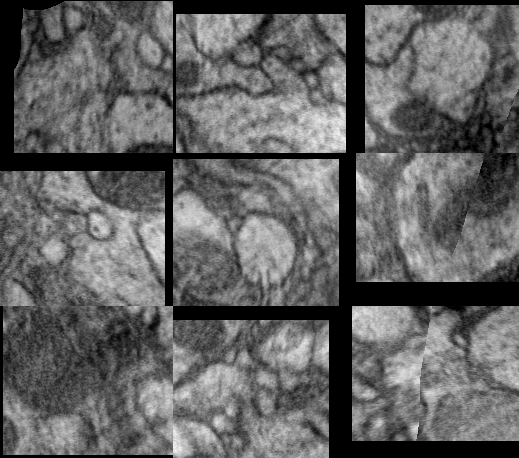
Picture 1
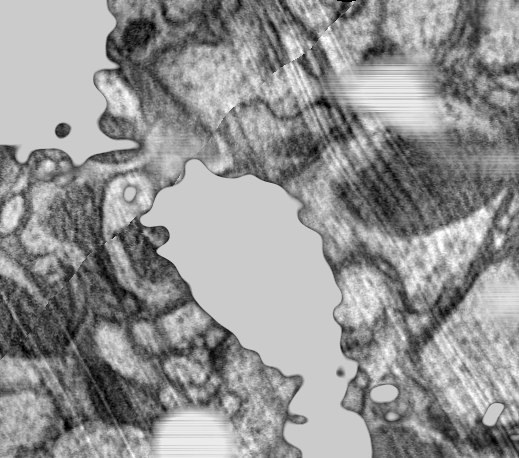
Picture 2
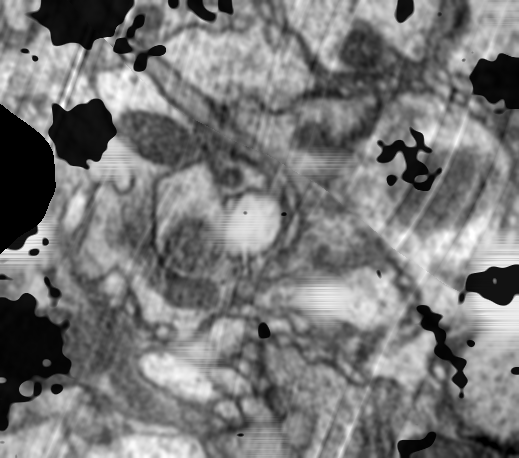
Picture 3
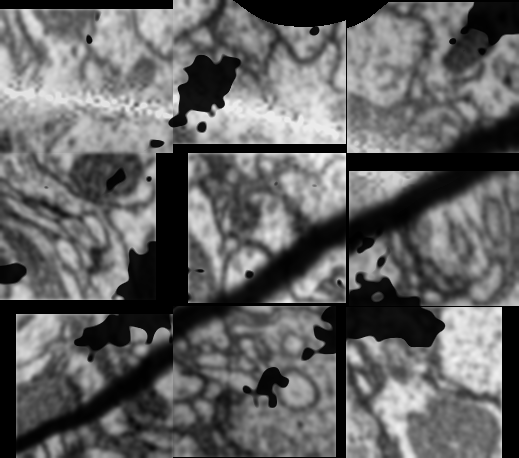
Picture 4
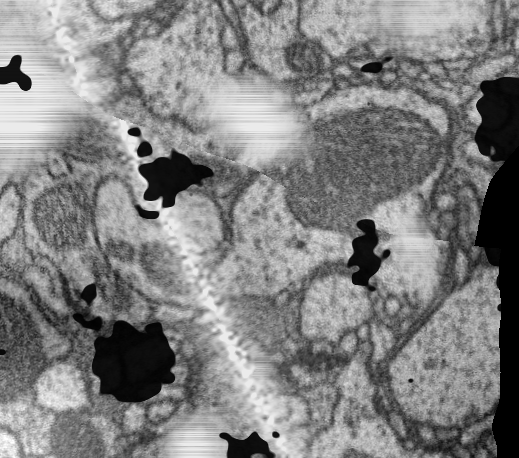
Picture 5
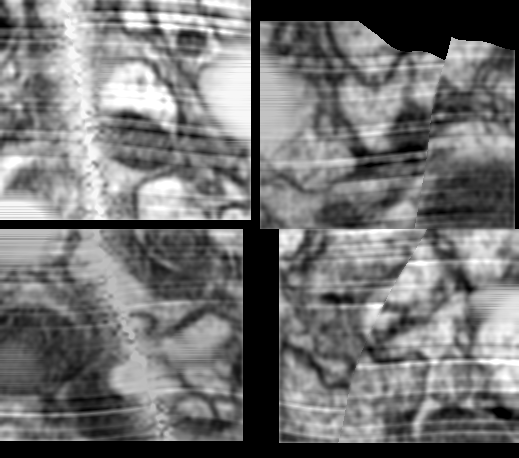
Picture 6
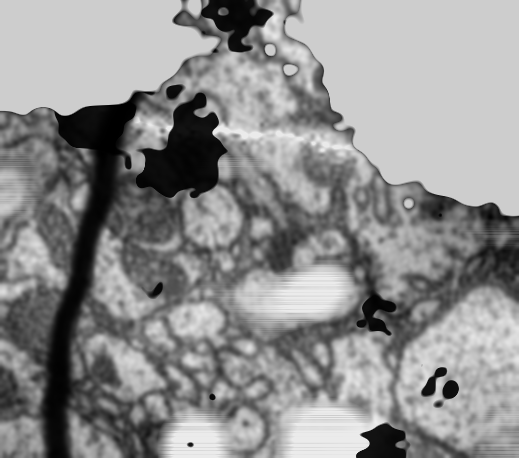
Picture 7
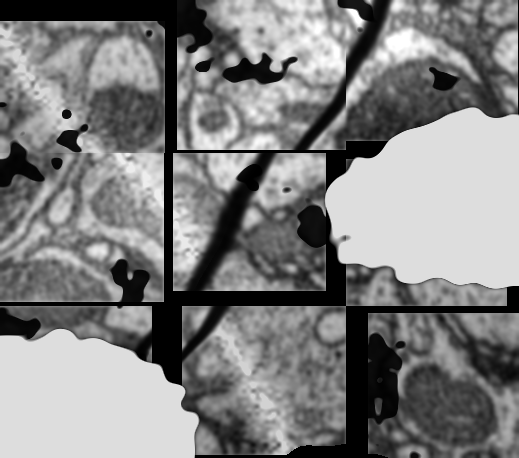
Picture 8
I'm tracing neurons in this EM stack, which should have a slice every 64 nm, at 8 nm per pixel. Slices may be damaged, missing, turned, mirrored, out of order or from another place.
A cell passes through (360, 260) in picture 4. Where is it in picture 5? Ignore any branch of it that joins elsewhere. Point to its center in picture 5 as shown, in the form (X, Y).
(330, 308)

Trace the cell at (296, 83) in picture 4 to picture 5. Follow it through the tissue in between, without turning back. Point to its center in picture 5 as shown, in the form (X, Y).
(274, 43)

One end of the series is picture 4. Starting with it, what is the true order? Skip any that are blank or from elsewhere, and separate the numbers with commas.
4, 7, 1, 3, 6, 2, 8, 5

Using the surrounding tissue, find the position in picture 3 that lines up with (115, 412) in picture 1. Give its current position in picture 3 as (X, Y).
(119, 381)

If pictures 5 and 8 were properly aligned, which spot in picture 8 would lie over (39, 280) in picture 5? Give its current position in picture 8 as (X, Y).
(97, 252)

